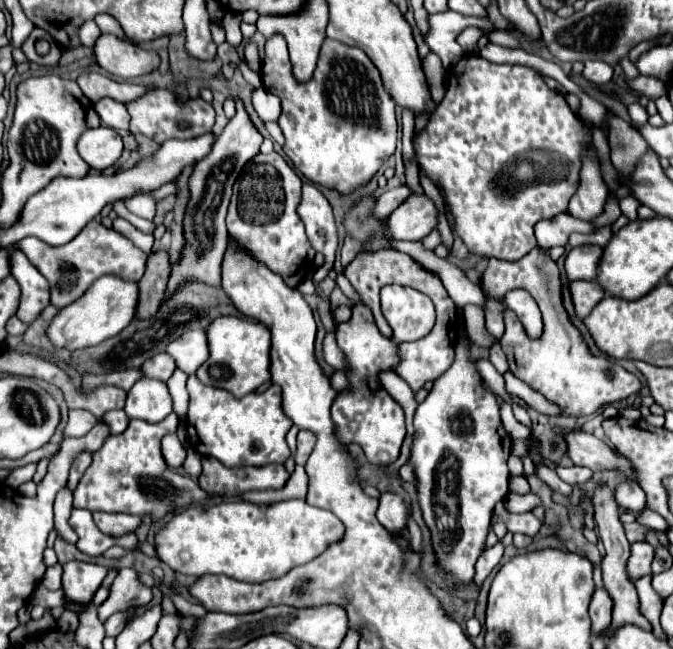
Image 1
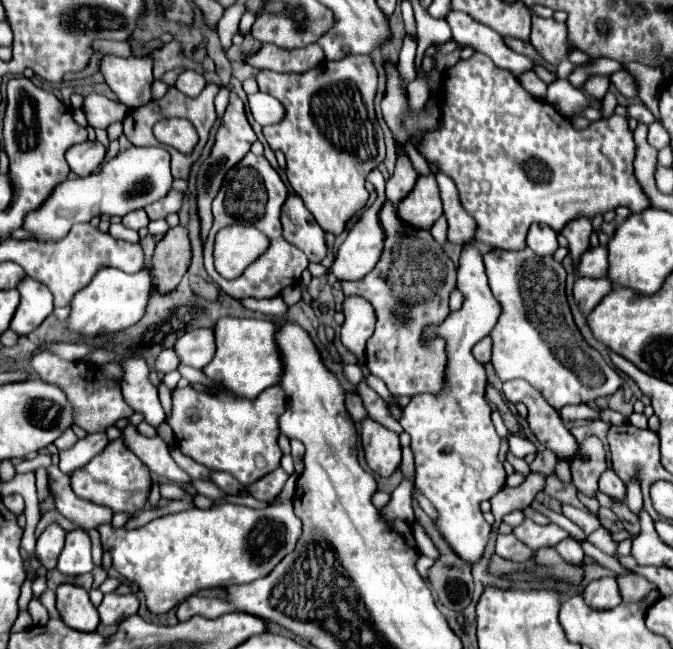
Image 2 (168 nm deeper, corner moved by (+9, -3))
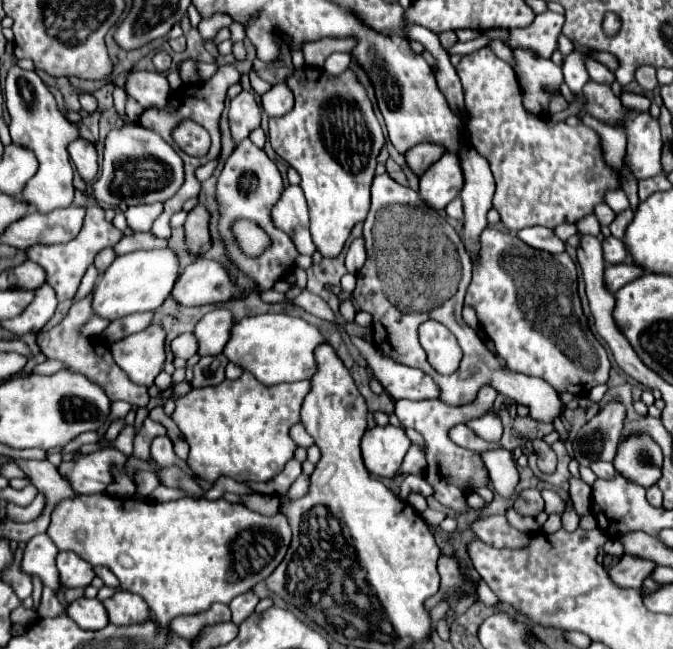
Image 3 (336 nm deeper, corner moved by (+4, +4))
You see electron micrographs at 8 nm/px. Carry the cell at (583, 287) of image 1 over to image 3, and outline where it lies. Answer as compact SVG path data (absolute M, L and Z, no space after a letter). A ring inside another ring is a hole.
M617 263L617 265L607 265L605 267L605 285L609 289L609 293L617 293L623 285L627 285L629 281L637 279L639 275L643 275L645 271L633 263Z

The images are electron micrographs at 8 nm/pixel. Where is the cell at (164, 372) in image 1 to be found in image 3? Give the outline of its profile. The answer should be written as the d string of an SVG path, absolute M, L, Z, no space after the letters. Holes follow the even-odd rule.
M183 333L179 337L175 337L171 341L171 351L175 357L181 357L181 359L189 359L191 355L197 353L197 341L193 337L193 333Z

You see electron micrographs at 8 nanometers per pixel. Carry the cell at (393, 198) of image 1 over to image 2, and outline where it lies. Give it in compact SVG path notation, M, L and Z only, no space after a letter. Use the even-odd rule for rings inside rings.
M400 152L398 160L396 160L396 170L394 170L392 178L386 182L386 198L392 200L394 204L398 204L414 188L416 178L418 178L418 172L414 170L408 154Z

